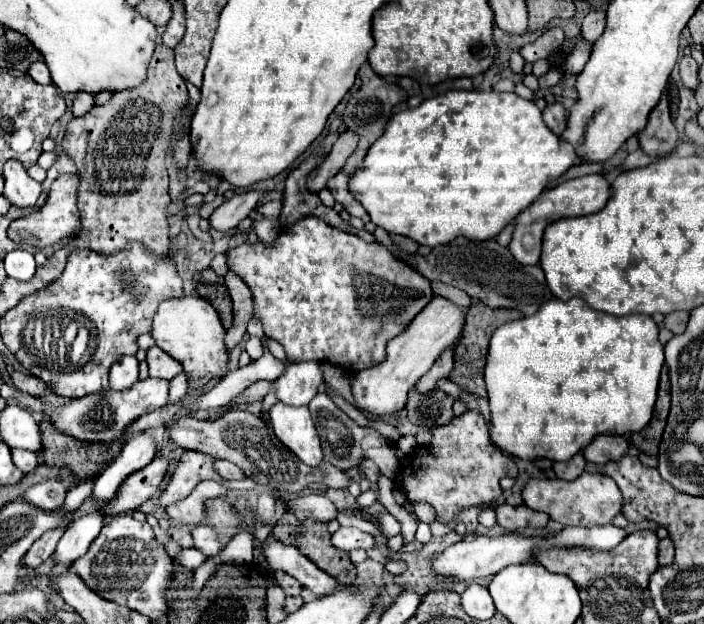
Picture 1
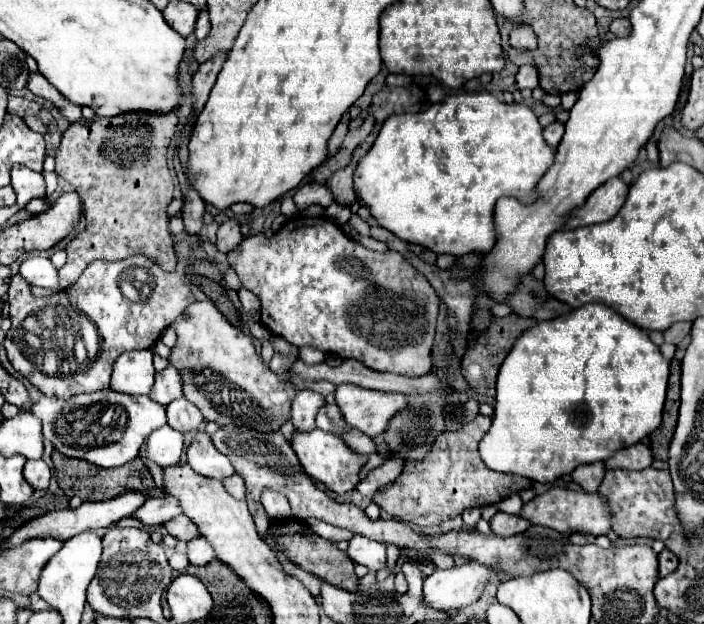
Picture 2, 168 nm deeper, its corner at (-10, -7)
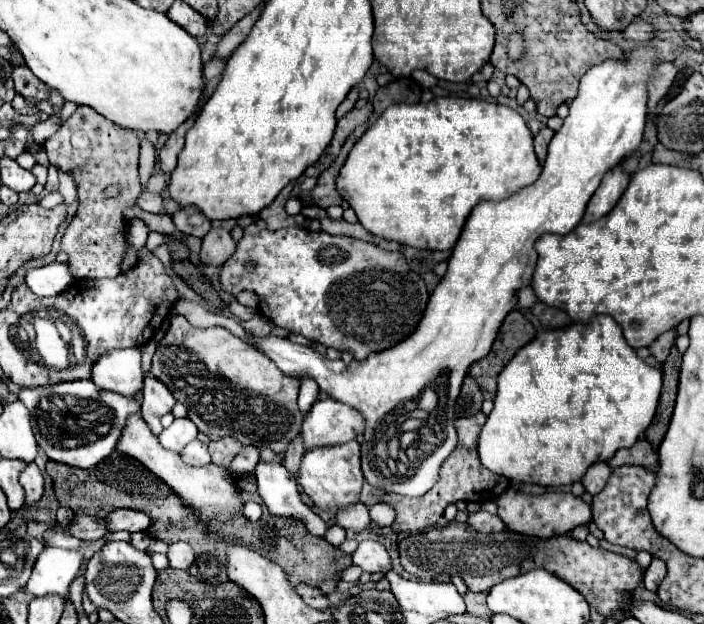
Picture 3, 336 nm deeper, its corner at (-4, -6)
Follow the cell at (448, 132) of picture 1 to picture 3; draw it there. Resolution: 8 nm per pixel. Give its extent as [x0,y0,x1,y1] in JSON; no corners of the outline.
[337,96,541,251]

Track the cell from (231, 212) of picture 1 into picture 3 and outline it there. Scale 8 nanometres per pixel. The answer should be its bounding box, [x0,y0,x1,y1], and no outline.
[201,227,235,267]

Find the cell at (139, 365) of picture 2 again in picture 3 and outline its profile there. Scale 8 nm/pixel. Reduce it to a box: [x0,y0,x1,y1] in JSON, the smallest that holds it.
[91,349,143,397]

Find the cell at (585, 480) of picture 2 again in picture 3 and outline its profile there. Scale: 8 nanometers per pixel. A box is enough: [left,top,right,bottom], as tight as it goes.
[581,463,611,495]

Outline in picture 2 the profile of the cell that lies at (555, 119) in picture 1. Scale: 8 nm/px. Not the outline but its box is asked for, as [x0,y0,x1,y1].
[543,122,565,148]

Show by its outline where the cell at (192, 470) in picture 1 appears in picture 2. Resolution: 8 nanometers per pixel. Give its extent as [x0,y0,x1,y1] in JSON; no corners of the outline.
[131,494,181,526]

